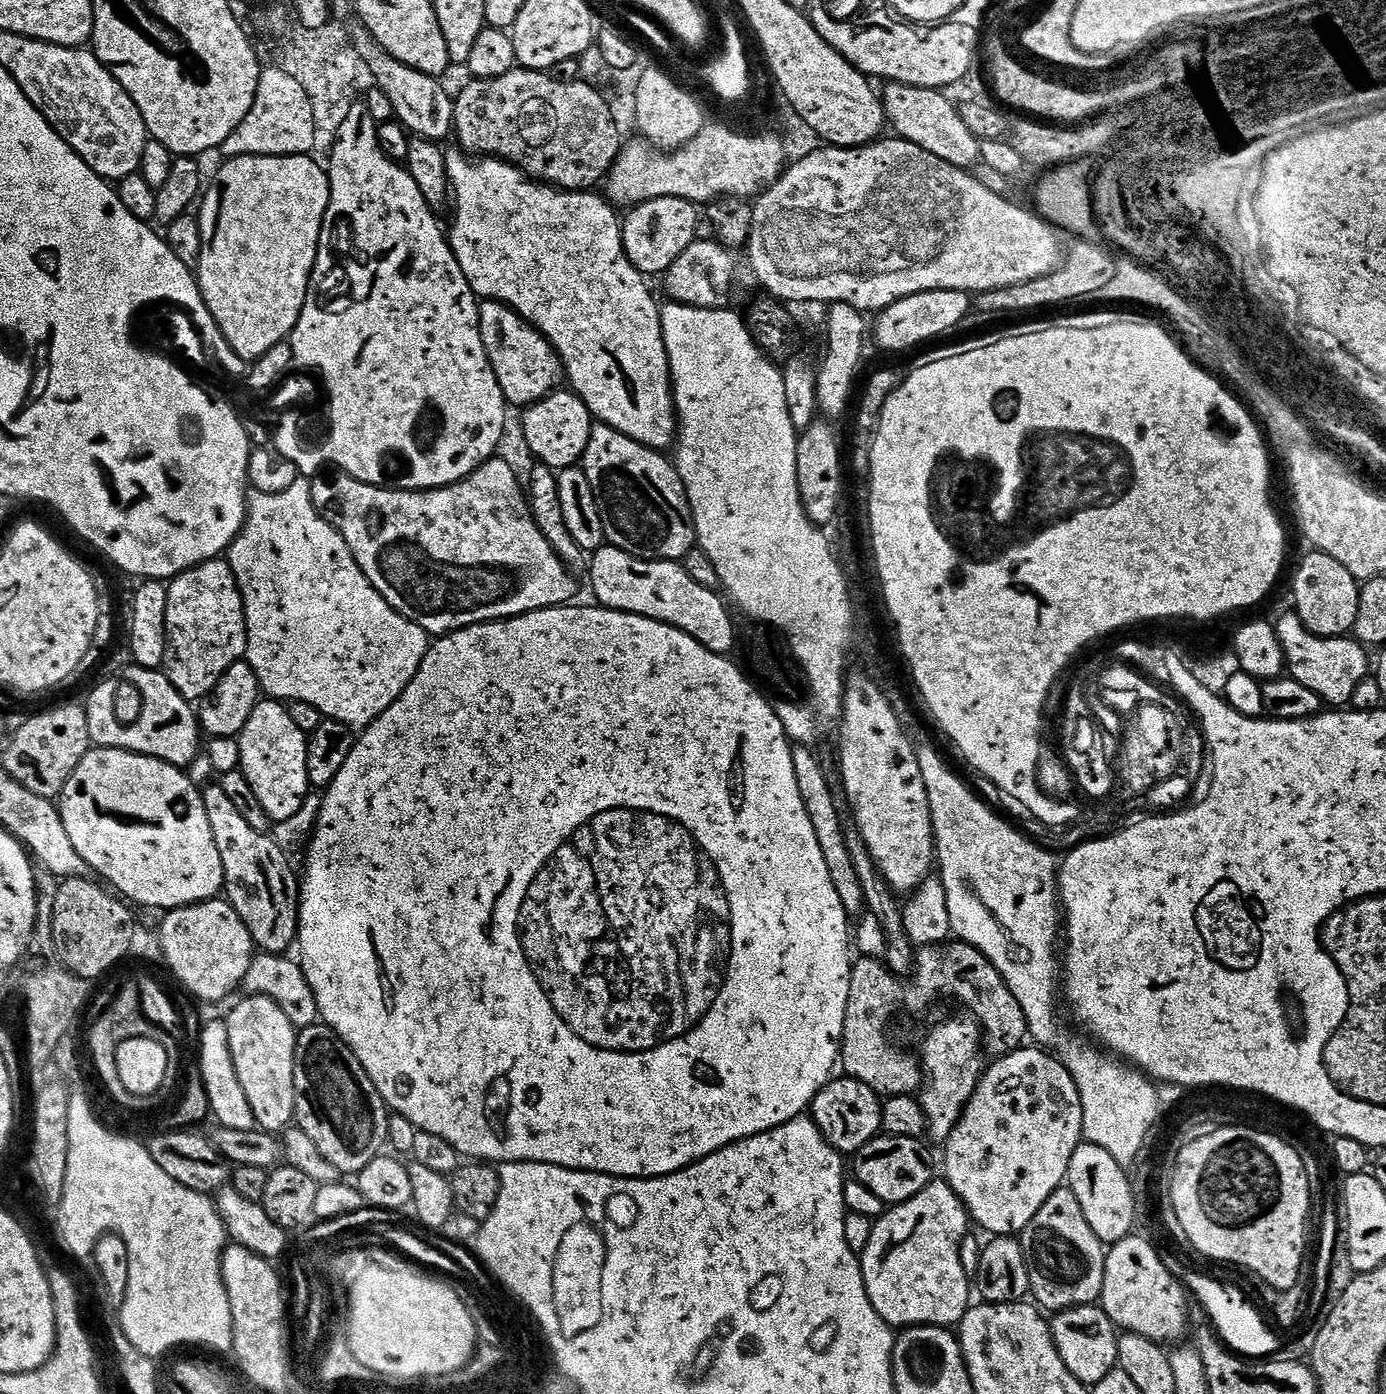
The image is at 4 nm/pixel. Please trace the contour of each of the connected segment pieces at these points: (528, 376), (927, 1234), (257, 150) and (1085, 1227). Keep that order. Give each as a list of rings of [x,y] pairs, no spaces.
[[[485,299],[480,304],[480,333],[482,334],[482,346],[488,355],[488,361],[492,367],[492,373],[498,378],[498,386],[502,386],[502,394],[509,405],[524,404],[531,406],[551,396],[557,391],[559,380],[562,380],[562,361],[556,355],[556,349],[549,344],[546,337],[533,328],[528,321],[507,304],[501,304],[499,300]]]
[[[933,1179],[914,1198],[904,1204],[889,1207],[872,1225],[870,1242],[859,1257],[866,1294],[874,1310],[890,1326],[956,1326],[968,1313],[970,1276],[964,1273],[960,1261],[960,1243],[970,1228],[970,1217],[964,1203],[954,1194],[952,1185],[943,1179]]]
[[[272,66],[272,68],[265,67],[260,74],[259,84],[258,84],[258,94],[255,96],[254,106],[251,107],[250,114],[246,116],[243,122],[240,124],[239,128],[232,132],[230,138],[224,140],[220,150],[221,153],[225,153],[225,157],[235,158],[240,155],[250,155],[250,156],[302,156],[309,155],[315,151],[316,147],[316,124],[313,114],[312,104],[307,96],[305,90],[297,81],[293,80],[289,74],[286,74],[279,66]]]
[[[1061,1186],[1054,1190],[1018,1239],[1028,1267],[1028,1291],[1045,1313],[1087,1308],[1099,1301],[1104,1285],[1106,1245],[1090,1230],[1090,1222],[1086,1222],[1086,1214],[1082,1214],[1082,1206],[1078,1206],[1071,1188]]]

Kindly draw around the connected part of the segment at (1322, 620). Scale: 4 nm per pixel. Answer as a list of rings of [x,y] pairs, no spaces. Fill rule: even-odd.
[[[1319,550],[1309,551],[1292,580],[1292,600],[1296,603],[1295,615],[1300,617],[1308,631],[1316,636],[1343,637],[1356,627],[1360,589],[1356,577],[1334,558]]]

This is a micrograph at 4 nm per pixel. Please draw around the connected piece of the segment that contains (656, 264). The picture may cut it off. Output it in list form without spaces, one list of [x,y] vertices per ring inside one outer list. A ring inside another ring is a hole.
[[[667,196],[657,200],[648,200],[645,204],[635,205],[631,209],[632,217],[625,219],[622,224],[624,233],[624,253],[628,261],[645,277],[659,277],[667,273],[668,267],[674,263],[698,238],[696,232],[702,224],[702,212],[690,200],[677,196]]]

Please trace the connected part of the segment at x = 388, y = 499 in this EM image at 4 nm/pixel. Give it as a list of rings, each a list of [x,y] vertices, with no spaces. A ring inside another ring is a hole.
[[[493,458],[486,463],[475,468],[465,480],[459,480],[457,484],[448,484],[444,488],[429,488],[427,490],[397,490],[395,487],[376,488],[372,484],[358,482],[352,476],[343,474],[337,475],[337,480],[333,484],[312,484],[312,504],[316,507],[316,513],[337,532],[341,533],[345,540],[353,541],[359,535],[364,535],[368,542],[373,542],[372,556],[368,562],[365,557],[357,557],[358,566],[362,574],[382,594],[384,601],[398,614],[402,614],[410,622],[418,625],[429,637],[439,638],[447,636],[449,632],[457,632],[463,628],[469,628],[472,624],[490,624],[498,620],[512,620],[515,616],[524,616],[530,611],[530,605],[543,606],[546,608],[558,608],[568,606],[573,603],[576,596],[576,584],[568,577],[569,569],[561,560],[558,553],[552,549],[550,542],[538,530],[534,522],[532,512],[528,508],[528,498],[525,489],[522,487],[522,480],[516,477],[516,472],[501,458]],[[424,552],[436,564],[441,564],[441,568],[432,568],[429,572],[424,572]]]

